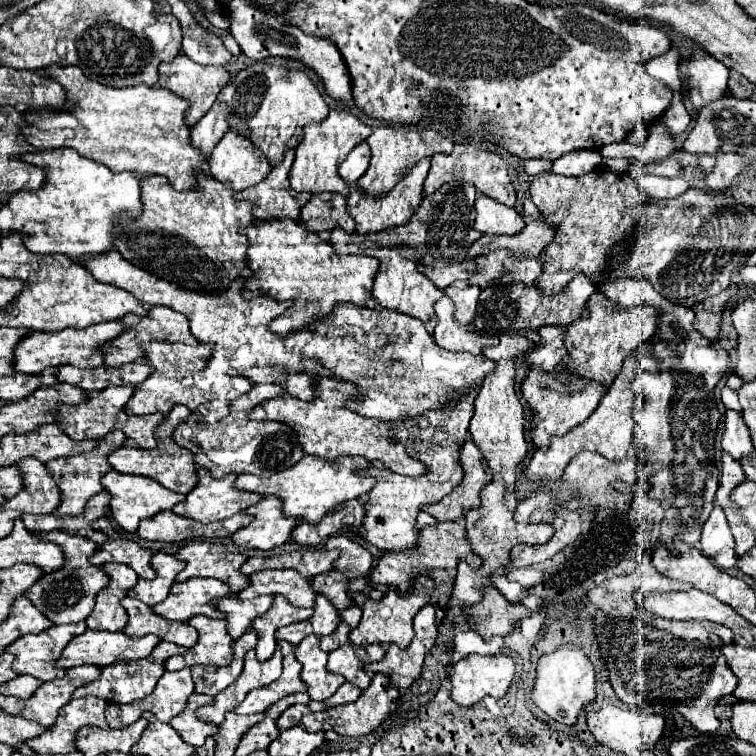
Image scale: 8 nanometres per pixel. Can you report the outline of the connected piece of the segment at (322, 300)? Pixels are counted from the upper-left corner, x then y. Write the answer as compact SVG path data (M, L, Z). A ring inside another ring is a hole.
M254 220L254 226L248 226L246 230L248 236L248 266L252 270L252 276L244 282L246 292L258 292L264 296L270 296L274 300L292 300L294 304L278 318L272 320L270 332L276 332L278 336L286 336L290 332L302 330L306 324L312 320L320 320L322 316L328 316L328 312L334 310L336 304L340 302L352 302L358 306L364 306L366 298L372 296L372 284L374 276L378 272L378 262L370 256L338 256L334 254L332 246L320 240L318 234L306 232L300 224L294 220Z

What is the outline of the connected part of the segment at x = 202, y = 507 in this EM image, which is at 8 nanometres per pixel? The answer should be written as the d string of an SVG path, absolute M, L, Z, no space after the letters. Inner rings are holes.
M196 468L196 476L198 482L186 494L186 500L172 508L178 516L186 516L202 524L208 524L230 518L262 498L258 494L236 490L234 474L216 480L204 468Z

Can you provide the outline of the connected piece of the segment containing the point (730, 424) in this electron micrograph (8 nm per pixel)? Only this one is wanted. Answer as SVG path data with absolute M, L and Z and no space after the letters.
M728 410L724 416L724 436L722 436L722 448L728 452L736 462L740 462L744 456L752 454L752 438L750 430L746 428L742 416L738 412Z

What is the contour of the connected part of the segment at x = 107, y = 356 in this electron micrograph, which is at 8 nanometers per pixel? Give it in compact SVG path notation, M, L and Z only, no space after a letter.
M152 306L148 308L148 314L146 316L136 316L136 314L128 314L128 316L122 316L120 318L122 324L126 324L126 328L110 342L106 342L104 346L104 366L122 366L122 364L128 364L128 362L136 362L144 356L140 344L142 342L152 342L152 340L162 340L162 342L184 342L184 344L198 344L194 340L194 336L190 334L190 326L188 326L188 320L170 310L170 308L164 308L164 306Z

